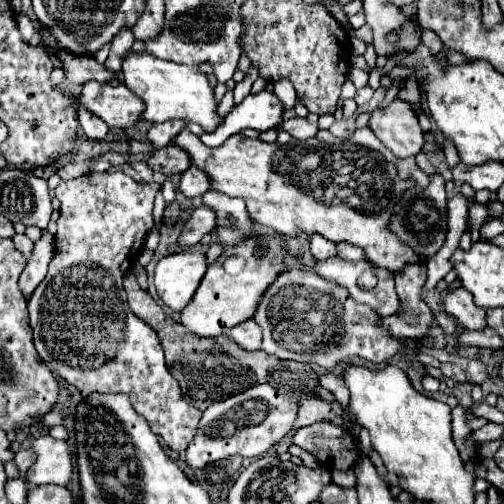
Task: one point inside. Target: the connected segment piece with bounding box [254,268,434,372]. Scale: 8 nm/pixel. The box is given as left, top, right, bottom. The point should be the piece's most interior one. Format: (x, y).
(306, 318)

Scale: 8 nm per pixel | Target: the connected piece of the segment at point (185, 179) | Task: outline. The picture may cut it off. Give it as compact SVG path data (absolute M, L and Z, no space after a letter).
M190 166L186 172L182 172L178 188L190 198L202 196L210 190L210 176L202 174L202 170L198 166Z

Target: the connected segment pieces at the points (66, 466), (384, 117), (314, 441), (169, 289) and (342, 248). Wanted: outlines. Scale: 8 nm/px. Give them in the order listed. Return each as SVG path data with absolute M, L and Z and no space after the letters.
M40 436L32 442L32 448L38 454L38 460L26 472L28 484L66 486L72 478L72 454L68 442L54 440L52 436Z
M398 98L390 102L388 108L372 112L370 130L398 158L414 158L426 144L426 138L416 114L410 110L410 104Z
M316 422L296 432L294 444L312 452L328 470L348 470L358 460L356 438L330 422Z
M184 250L162 258L156 264L154 284L166 306L182 312L198 290L206 274L206 254L200 250Z
M338 244L338 256L346 258L348 262L358 262L358 260L366 260L366 254L362 252L362 248L358 246L350 246L350 244Z

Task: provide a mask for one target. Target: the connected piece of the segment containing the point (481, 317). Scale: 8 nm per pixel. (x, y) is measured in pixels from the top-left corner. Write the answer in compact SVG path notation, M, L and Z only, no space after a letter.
M464 288L450 290L444 296L444 308L450 316L454 316L464 328L468 330L484 330L486 324L486 310L474 304L472 294Z

